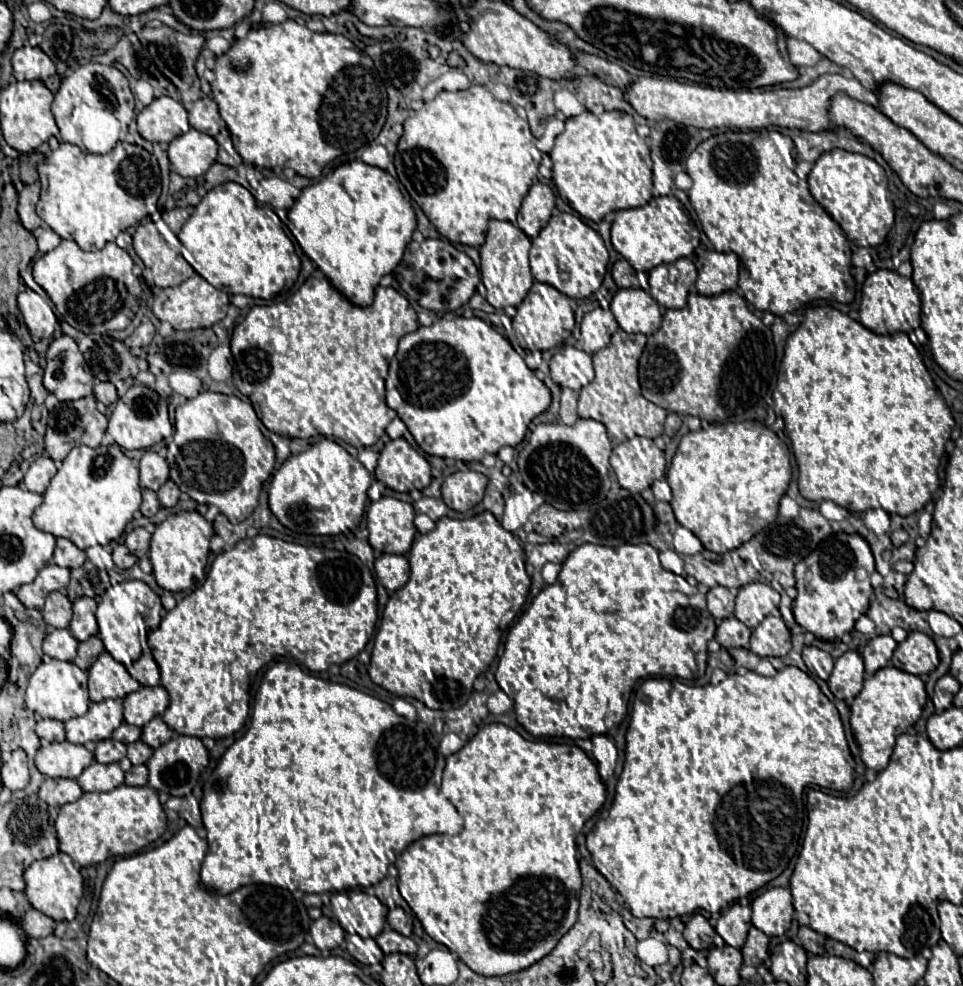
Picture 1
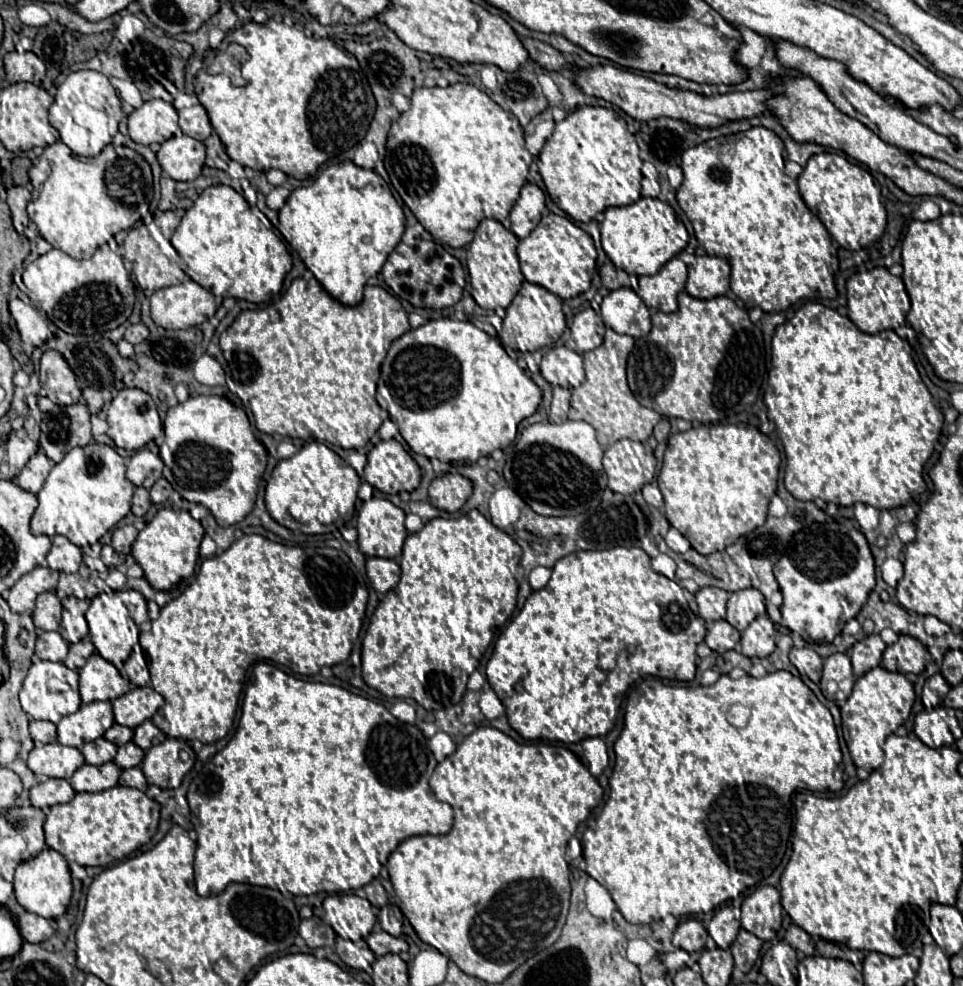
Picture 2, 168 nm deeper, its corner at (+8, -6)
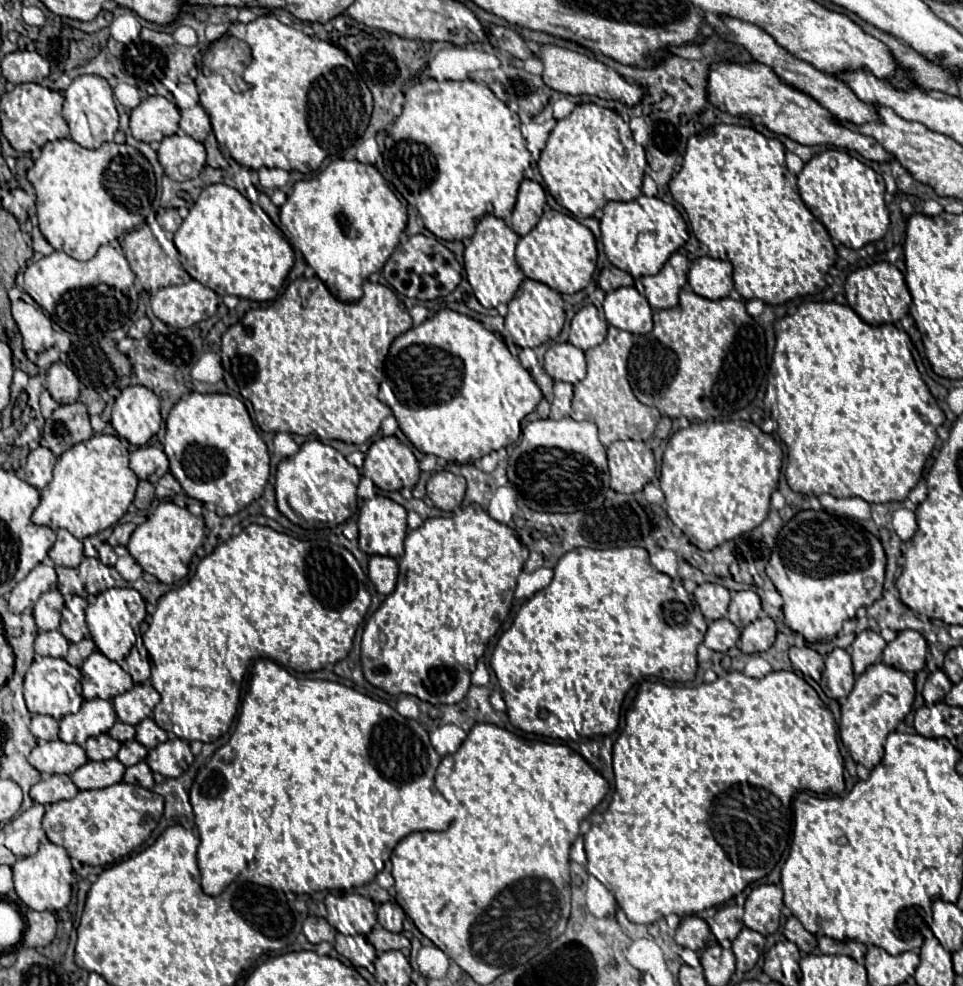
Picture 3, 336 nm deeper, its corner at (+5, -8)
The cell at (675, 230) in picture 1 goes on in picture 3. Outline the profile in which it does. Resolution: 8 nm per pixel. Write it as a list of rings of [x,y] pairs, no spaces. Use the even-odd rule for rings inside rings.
[[[640,195],[628,203],[608,203],[604,207],[604,217],[600,219],[600,229],[608,261],[618,269],[628,271],[634,279],[656,275],[670,259],[670,255],[684,247],[688,241],[688,227],[682,215],[670,203],[646,195]]]

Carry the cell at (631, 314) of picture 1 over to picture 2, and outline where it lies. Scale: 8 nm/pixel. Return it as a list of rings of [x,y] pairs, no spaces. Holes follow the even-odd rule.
[[[631,287],[611,291],[601,303],[601,315],[607,327],[631,337],[643,337],[651,331],[647,305]]]

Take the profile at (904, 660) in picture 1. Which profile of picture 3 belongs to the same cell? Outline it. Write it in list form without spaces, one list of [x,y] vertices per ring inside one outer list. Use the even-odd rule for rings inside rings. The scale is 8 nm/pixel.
[[[912,629],[900,631],[894,641],[890,641],[882,653],[882,661],[904,673],[918,673],[926,665],[928,645],[926,639]]]

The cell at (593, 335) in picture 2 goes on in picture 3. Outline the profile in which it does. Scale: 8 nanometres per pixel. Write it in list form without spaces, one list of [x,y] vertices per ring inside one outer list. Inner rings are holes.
[[[586,305],[574,315],[568,341],[582,351],[598,347],[604,341],[609,326],[611,325],[607,321],[600,319],[594,305]]]

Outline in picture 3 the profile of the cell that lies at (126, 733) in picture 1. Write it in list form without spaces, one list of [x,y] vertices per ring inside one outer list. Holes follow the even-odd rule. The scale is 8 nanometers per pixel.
[[[116,721],[114,727],[108,731],[108,735],[114,737],[114,739],[118,739],[120,743],[124,743],[124,741],[130,741],[136,735],[136,731],[134,731],[132,725],[126,725],[122,721]]]

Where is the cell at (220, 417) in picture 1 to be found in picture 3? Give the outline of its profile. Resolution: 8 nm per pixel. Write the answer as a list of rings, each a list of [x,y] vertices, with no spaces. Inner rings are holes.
[[[190,393],[186,399],[180,399],[168,419],[166,419],[166,439],[164,439],[164,453],[170,461],[170,473],[182,485],[184,493],[192,499],[202,503],[216,503],[216,513],[220,517],[234,515],[254,499],[258,499],[264,491],[264,485],[270,475],[270,455],[268,447],[258,435],[246,405],[232,397],[232,395],[202,395]]]

